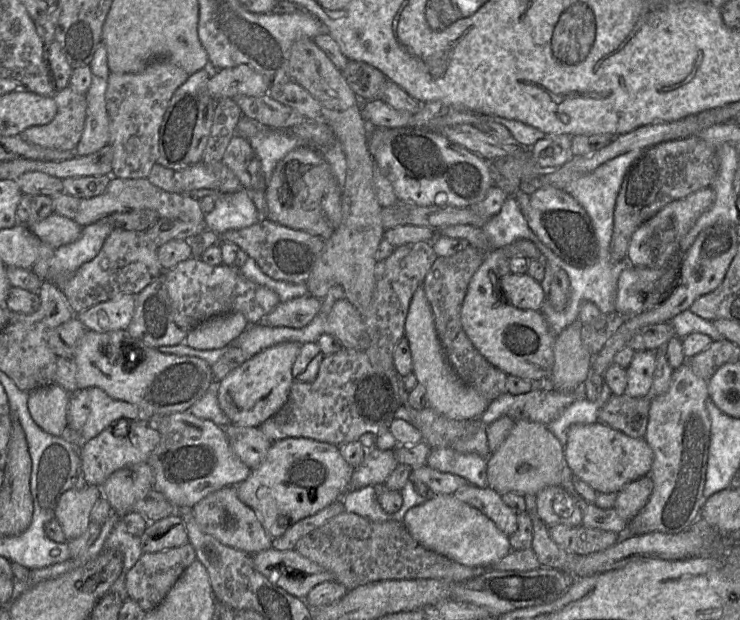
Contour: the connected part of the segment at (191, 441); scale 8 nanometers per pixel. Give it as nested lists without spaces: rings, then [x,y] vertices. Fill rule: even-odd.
[[[189,411],[169,415],[169,432],[162,435],[160,443],[150,454],[147,463],[153,470],[154,489],[161,492],[177,509],[192,509],[210,493],[226,486],[240,484],[252,470],[234,454],[224,429],[211,420],[196,417]]]

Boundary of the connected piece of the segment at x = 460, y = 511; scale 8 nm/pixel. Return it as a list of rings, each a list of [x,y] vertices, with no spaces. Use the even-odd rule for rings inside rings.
[[[438,494],[412,507],[402,522],[418,543],[466,566],[488,566],[512,550],[510,536],[504,534],[480,510],[457,499],[453,494]]]

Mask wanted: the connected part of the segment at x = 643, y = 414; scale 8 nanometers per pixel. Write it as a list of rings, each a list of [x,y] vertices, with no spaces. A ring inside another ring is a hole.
[[[611,395],[600,409],[598,420],[632,438],[644,438],[653,397]]]

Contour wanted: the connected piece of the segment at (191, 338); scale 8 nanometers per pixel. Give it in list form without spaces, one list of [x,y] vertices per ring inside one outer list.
[[[239,312],[214,316],[188,331],[184,343],[197,350],[219,349],[231,344],[249,326]]]

